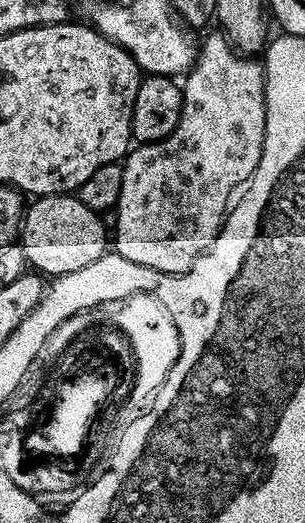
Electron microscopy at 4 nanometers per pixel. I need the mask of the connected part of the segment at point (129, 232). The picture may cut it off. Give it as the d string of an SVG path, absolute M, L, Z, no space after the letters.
M215 31L199 44L193 65L185 74L182 114L171 134L158 142L139 144L124 158L118 221L112 227L112 245L124 259L152 267L158 273L186 273L216 239L232 198L250 180L260 163L266 134L266 71L263 62L240 55L225 35Z

